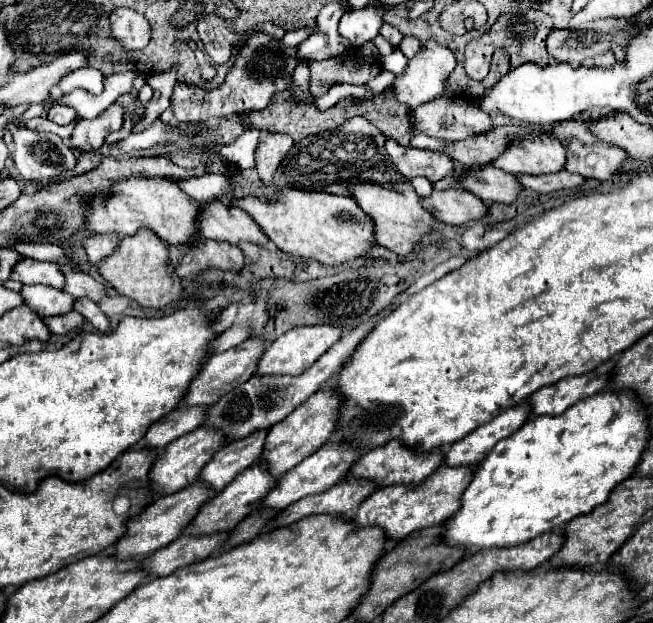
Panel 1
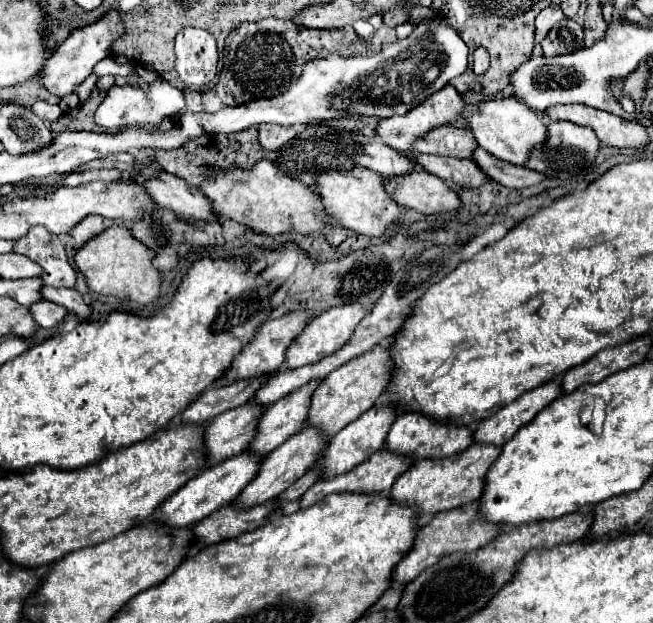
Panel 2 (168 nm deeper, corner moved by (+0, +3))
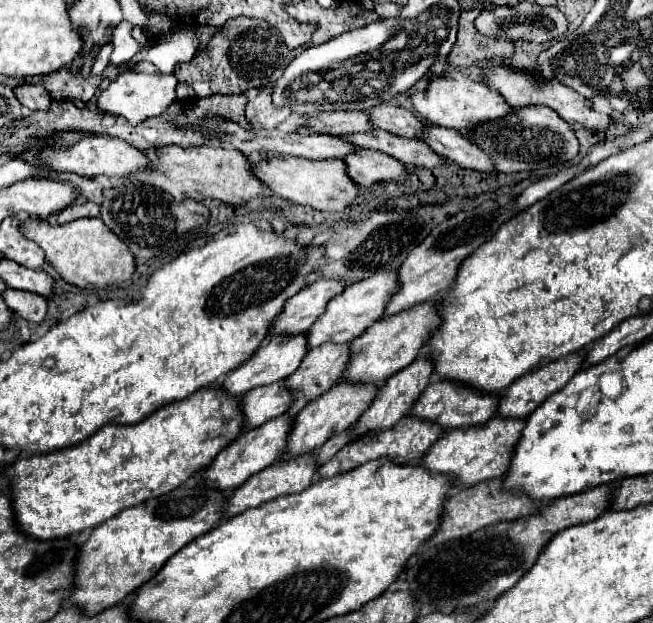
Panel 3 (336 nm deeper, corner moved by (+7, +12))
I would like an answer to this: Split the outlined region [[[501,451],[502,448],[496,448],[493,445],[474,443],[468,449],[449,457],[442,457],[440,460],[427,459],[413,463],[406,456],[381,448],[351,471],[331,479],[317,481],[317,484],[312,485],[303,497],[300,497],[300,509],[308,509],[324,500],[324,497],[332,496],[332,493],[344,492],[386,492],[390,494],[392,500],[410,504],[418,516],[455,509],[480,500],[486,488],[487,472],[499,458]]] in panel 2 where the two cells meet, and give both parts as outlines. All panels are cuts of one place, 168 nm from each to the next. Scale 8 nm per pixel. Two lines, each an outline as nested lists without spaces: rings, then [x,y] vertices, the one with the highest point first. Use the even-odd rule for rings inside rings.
[[[472,444],[464,451],[440,460],[418,460],[402,473],[390,490],[390,498],[410,504],[418,516],[440,513],[480,500],[486,488],[487,472],[499,458],[502,448],[489,444]]]
[[[381,448],[380,451],[375,451],[366,458],[363,463],[356,465],[351,471],[346,471],[342,475],[336,475],[331,479],[322,479],[317,481],[317,484],[312,485],[303,497],[300,497],[300,509],[308,509],[309,507],[324,500],[324,497],[332,496],[332,493],[369,493],[381,492],[390,494],[395,481],[398,477],[411,468],[411,461],[406,456],[400,456],[394,452],[388,452],[386,448]]]

